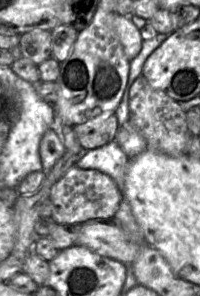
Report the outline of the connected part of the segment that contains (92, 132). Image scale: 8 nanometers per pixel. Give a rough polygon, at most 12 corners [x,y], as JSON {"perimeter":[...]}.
{"perimeter":[[115,113],[73,126],[84,150],[115,141]]}

